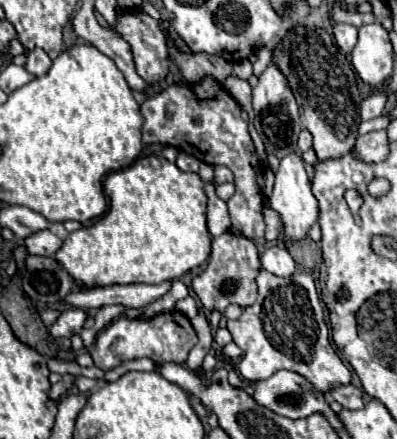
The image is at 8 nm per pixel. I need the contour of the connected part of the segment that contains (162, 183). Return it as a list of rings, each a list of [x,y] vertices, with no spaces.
[[[140,156],[124,170],[110,172],[104,180],[104,192],[110,198],[108,212],[98,218],[90,228],[68,234],[62,248],[56,252],[56,260],[66,268],[74,280],[76,290],[104,288],[114,284],[160,284],[176,280],[198,268],[210,256],[210,234],[206,228],[206,194],[204,182],[198,174],[182,172],[176,164],[164,156]]]

